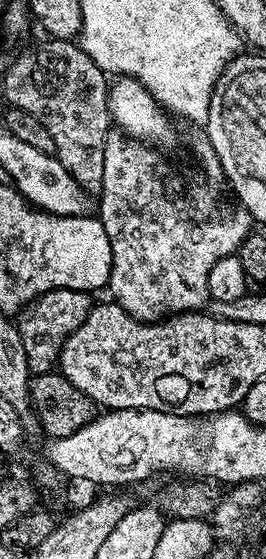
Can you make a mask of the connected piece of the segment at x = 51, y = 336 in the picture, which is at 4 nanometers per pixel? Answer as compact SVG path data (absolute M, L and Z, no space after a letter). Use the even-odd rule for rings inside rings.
M55 288L44 292L37 300L20 309L18 327L32 374L51 372L57 367L66 338L70 338L70 334L74 334L74 330L78 330L78 326L86 322L94 306L94 300L88 296L91 295L81 295L75 288ZM80 296L84 297L80 300Z

